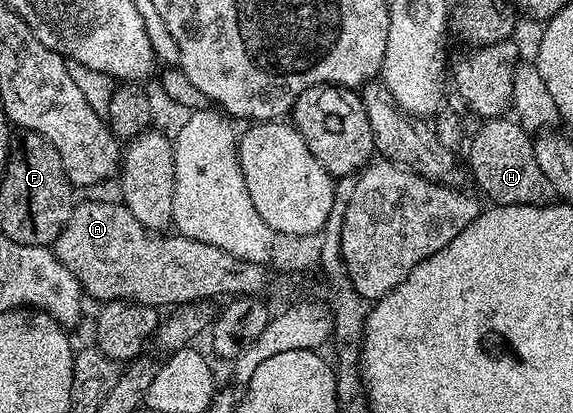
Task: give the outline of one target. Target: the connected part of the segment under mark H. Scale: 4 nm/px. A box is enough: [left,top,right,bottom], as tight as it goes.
[468,117,556,207]

